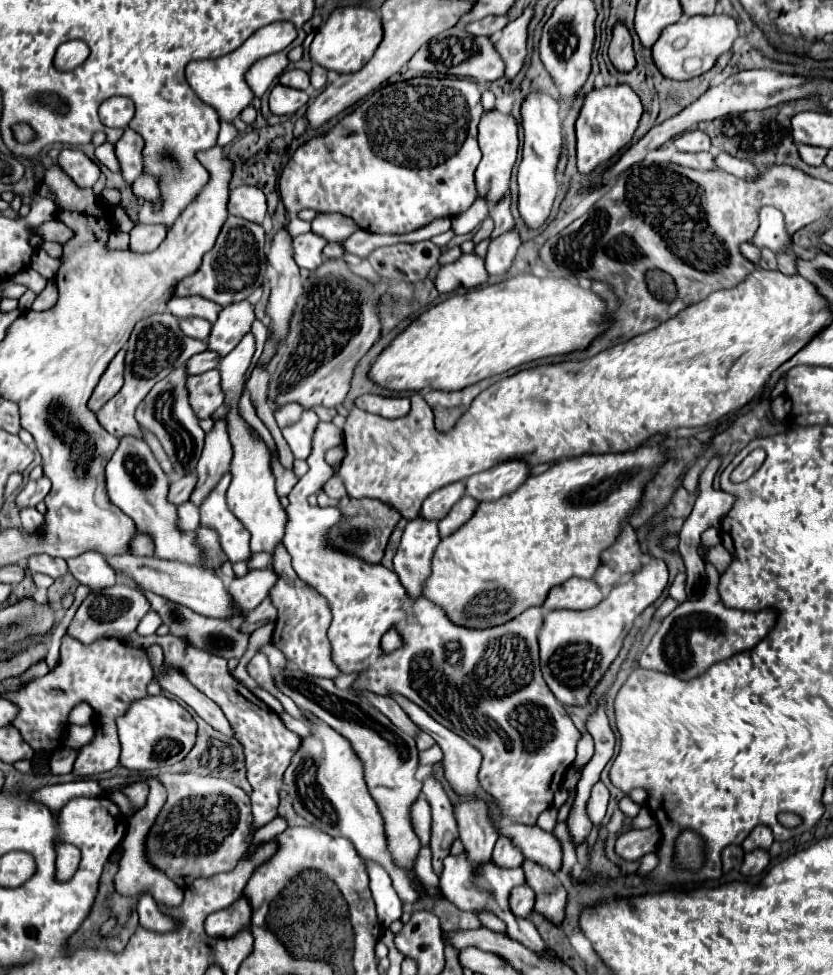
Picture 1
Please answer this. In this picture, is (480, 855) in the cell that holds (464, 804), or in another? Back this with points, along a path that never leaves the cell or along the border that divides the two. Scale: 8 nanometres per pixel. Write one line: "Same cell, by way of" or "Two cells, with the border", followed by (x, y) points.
Same cell, by way of (481, 850)

